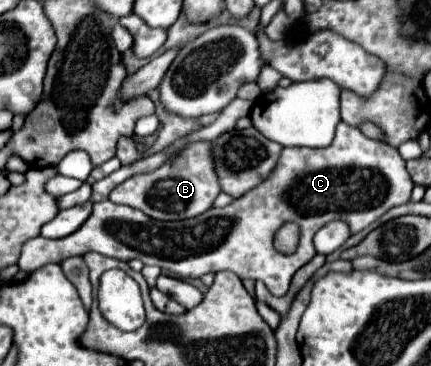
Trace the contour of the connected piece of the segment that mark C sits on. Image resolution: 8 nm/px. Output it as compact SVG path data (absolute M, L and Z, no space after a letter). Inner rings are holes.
M339 122L333 144L329 144L327 148L283 148L273 172L261 184L257 184L253 190L249 190L241 198L233 200L225 208L211 208L205 214L191 218L191 220L159 222L159 220L145 216L137 208L129 208L123 204L113 204L109 200L103 200L93 206L91 216L73 234L69 234L65 238L57 238L57 240L49 240L43 236L35 236L33 240L27 240L21 250L21 256L17 260L17 266L23 272L33 272L39 266L45 266L51 262L57 264L63 258L83 256L85 252L99 252L103 256L111 256L111 258L125 260L125 262L139 258L143 264L159 266L161 270L169 270L171 274L175 274L177 278L183 278L183 280L199 278L207 272L231 270L241 280L251 278L251 280L265 282L265 286L269 288L269 292L273 296L285 296L293 274L315 256L313 236L319 228L323 228L325 224L329 224L333 220L343 220L349 226L351 234L355 234L355 232L367 228L377 218L381 218L387 210L391 210L399 204L405 204L411 196L411 190L413 190L413 182L405 170L405 160L401 158L397 148L393 148L385 142L373 140L369 136L363 136L363 132L359 128ZM287 222L295 222L299 226L297 250L289 256L277 252L273 246L275 232L279 230L279 226L283 226Z

